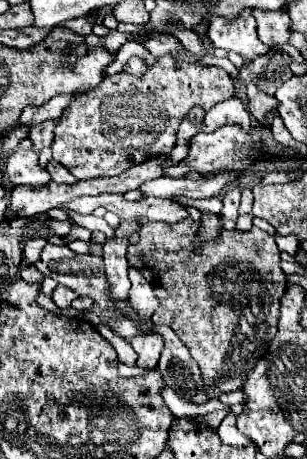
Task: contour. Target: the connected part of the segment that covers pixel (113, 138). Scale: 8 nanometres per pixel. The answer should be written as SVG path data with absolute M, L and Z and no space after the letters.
M164 55L142 77L134 77L122 71L106 77L100 87L78 95L66 109L60 125L56 127L52 157L60 161L76 179L120 175L128 167L142 163L148 157L170 155L176 143L176 131L180 127L180 121L186 117L188 109L192 109L194 105L204 105L204 109L212 109L214 105L230 97L234 97L234 83L224 69L204 67L198 63L176 59L172 55Z

